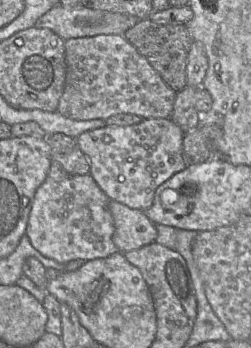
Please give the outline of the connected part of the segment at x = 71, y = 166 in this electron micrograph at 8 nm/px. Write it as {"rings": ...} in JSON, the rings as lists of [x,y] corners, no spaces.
{"rings":[[[55,133],[48,135],[48,141],[52,159],[56,160],[70,175],[89,174],[89,160],[74,137]]]}

